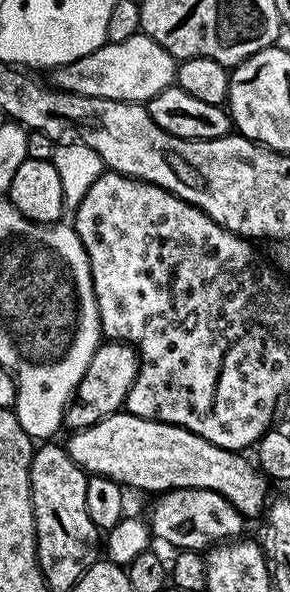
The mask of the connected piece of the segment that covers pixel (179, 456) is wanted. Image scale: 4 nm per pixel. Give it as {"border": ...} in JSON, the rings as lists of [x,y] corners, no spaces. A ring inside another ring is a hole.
{"border":[[[116,413],[97,421],[97,425],[89,425],[80,431],[71,431],[69,437],[71,440],[66,440],[65,443],[69,457],[73,457],[75,464],[82,467],[88,476],[104,475],[127,489],[136,487],[139,491],[155,491],[154,493],[176,491],[182,487],[209,489],[213,493],[222,493],[244,517],[262,516],[269,502],[268,480],[246,454],[221,449],[217,445],[205,441],[205,437],[172,423]]]}

